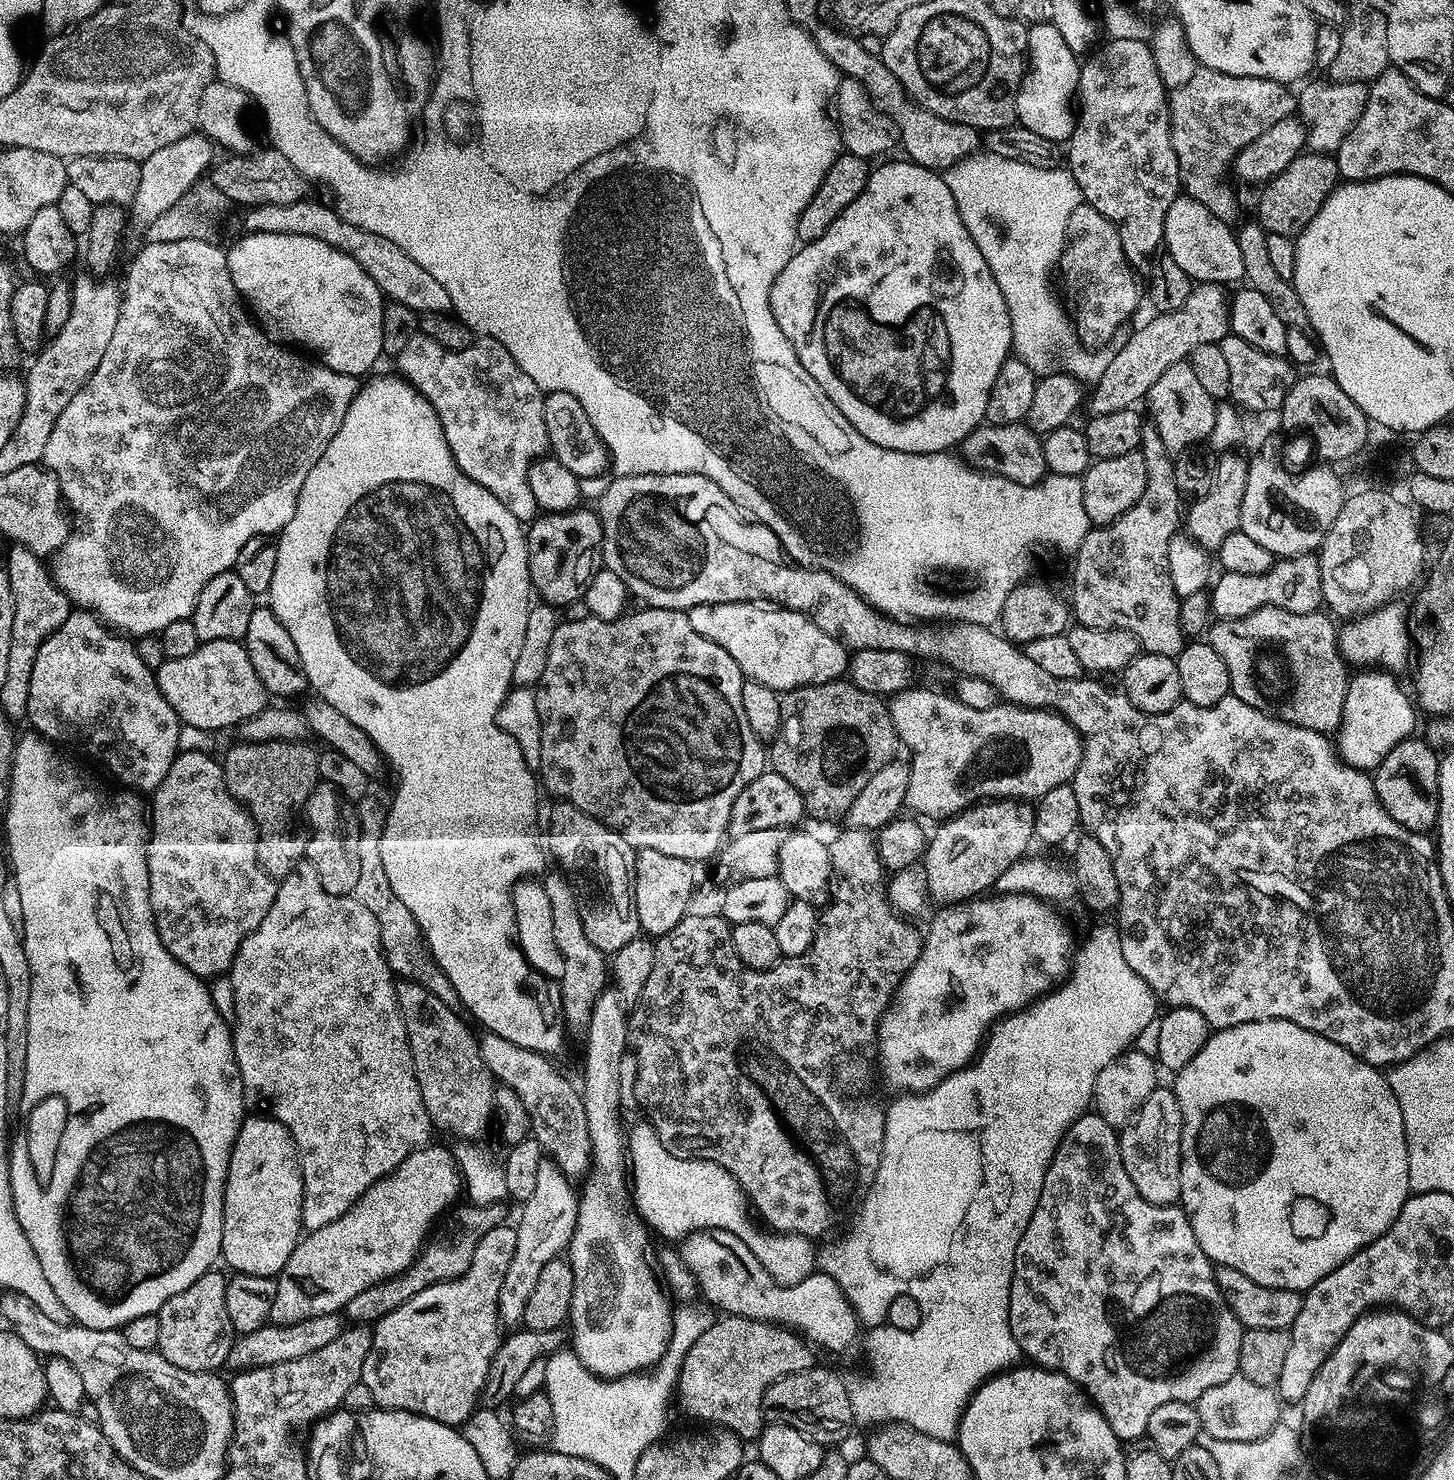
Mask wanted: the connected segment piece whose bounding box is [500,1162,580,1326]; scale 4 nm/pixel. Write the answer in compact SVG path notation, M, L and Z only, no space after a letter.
M545 1162L538 1170L538 1179L534 1194L523 1201L520 1221L514 1224L518 1246L514 1246L514 1254L510 1258L510 1270L506 1270L506 1278L500 1291L500 1318L505 1325L516 1326L523 1321L526 1298L530 1298L538 1274L542 1274L542 1266L546 1262L557 1259L567 1249L572 1240L574 1226L580 1209L580 1196L572 1189L573 1181L556 1164Z

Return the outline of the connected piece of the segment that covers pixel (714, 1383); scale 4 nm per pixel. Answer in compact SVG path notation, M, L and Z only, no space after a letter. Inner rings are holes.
M721 1315L713 1319L710 1330L706 1330L706 1334L702 1334L698 1342L690 1346L690 1354L686 1354L682 1362L678 1400L680 1396L681 1406L690 1415L697 1416L700 1420L709 1420L706 1421L709 1425L728 1428L741 1438L759 1437L760 1429L766 1420L764 1391L786 1374L813 1367L817 1360L811 1347L813 1348L813 1345L799 1331L788 1326L745 1316Z

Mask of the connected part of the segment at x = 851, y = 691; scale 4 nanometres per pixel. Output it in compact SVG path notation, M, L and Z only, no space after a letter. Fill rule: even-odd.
M847 678L831 680L825 684L807 684L783 693L780 709L782 722L780 732L770 744L770 764L775 772L782 774L804 803L804 811L816 820L836 820L847 817L854 798L882 766L897 759L898 737L894 730L888 704L881 697L854 686Z

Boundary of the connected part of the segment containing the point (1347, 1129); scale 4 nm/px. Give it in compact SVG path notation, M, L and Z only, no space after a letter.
M1259 1020L1258 1022L1250 1022L1249 1024L1239 1024L1233 1028L1222 1028L1213 1031L1209 1035L1208 1041L1202 1046L1202 1050L1198 1050L1198 1054L1194 1054L1194 1058L1190 1058L1190 1062L1185 1068L1181 1068L1179 1072L1175 1073L1174 1080L1176 1080L1176 1084L1174 1083L1176 1101L1182 1114L1179 1203L1182 1205L1185 1214L1188 1215L1188 1221L1194 1230L1194 1238L1198 1238L1198 1246L1202 1246L1202 1250L1208 1255L1208 1259L1212 1261L1213 1265L1242 1270L1242 1274L1246 1274L1246 1278L1250 1278L1262 1286L1281 1288L1282 1290L1294 1290L1303 1294L1309 1288L1313 1288L1319 1280L1326 1278L1326 1274L1330 1274L1335 1268L1342 1266L1342 1262L1349 1260L1355 1252L1361 1252L1367 1244L1373 1244L1378 1237L1386 1234L1389 1226L1398 1218L1402 1206L1408 1201L1410 1195L1408 1186L1408 1147L1406 1146L1406 1134L1404 1133L1402 1110L1398 1106L1398 1098L1390 1090L1388 1077L1379 1067L1358 1059L1350 1050L1338 1046L1338 1042L1330 1042L1330 1038L1326 1038L1317 1032L1306 1030L1289 1020Z

